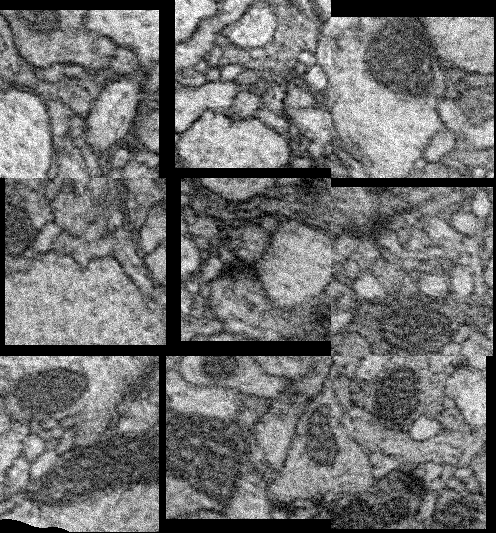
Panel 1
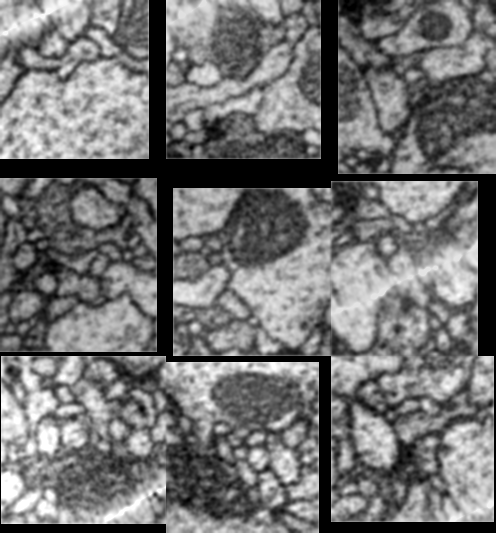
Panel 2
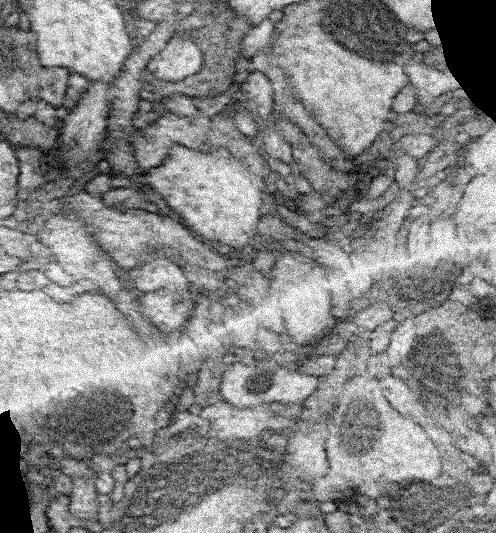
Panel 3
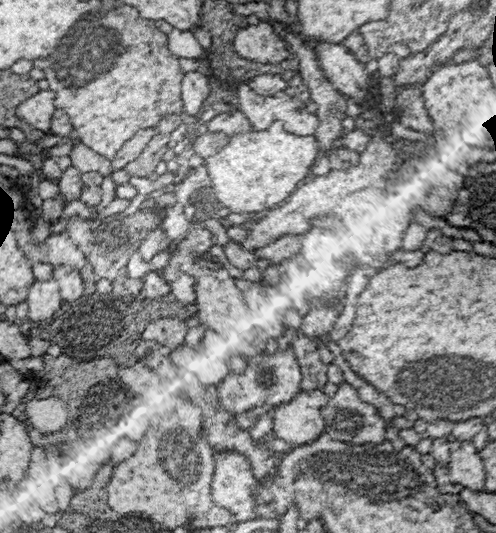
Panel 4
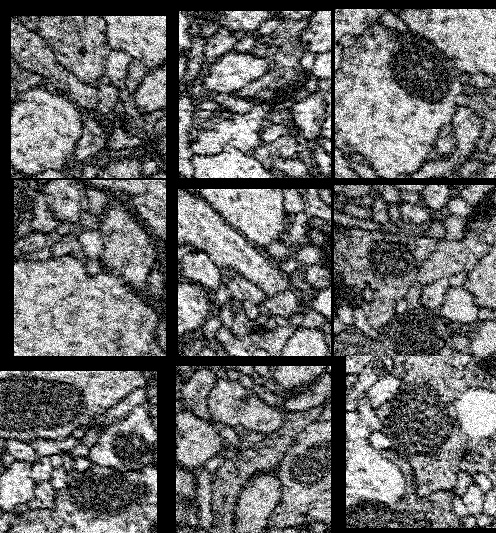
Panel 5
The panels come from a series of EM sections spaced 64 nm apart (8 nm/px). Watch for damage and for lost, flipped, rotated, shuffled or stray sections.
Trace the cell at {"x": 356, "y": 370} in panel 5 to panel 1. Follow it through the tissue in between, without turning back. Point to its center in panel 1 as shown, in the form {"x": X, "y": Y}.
{"x": 357, "y": 349}

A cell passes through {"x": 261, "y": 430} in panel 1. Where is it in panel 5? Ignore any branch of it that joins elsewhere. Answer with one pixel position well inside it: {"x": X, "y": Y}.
{"x": 261, "y": 495}

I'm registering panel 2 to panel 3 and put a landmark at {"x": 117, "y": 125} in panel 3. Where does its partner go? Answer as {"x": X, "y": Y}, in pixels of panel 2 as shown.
{"x": 341, "y": 435}

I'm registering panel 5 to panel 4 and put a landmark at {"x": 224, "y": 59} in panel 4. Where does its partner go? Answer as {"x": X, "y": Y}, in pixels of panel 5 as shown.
{"x": 285, "y": 79}

